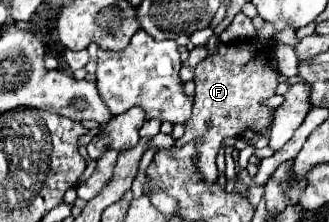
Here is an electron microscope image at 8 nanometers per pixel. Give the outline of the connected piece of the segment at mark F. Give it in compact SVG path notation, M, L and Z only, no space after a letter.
M265 21L263 27L255 31L253 39L237 41L237 43L219 43L219 39L213 35L205 45L209 47L209 51L215 53L203 59L195 69L197 93L193 101L193 113L185 123L183 137L175 139L175 147L183 147L189 141L195 143L197 149L195 167L209 185L213 185L219 177L215 157L225 137L239 137L245 131L265 133L265 129L271 125L275 111L263 105L263 101L275 95L281 77L281 71L271 65L273 45L277 43L297 47L299 43L297 31L291 25L285 25L283 29L275 29L273 23Z

